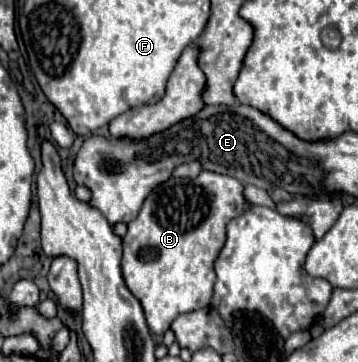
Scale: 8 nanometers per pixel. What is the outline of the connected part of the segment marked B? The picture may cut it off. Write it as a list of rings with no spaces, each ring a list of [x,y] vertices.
[[[202,170],[196,178],[168,178],[148,194],[138,218],[128,222],[122,274],[128,290],[142,304],[148,328],[154,334],[164,334],[178,314],[194,312],[196,308],[206,308],[210,304],[212,286],[216,282],[214,262],[226,240],[226,224],[232,218],[242,216],[248,208],[250,202],[244,196],[244,186],[236,178],[208,170]]]

